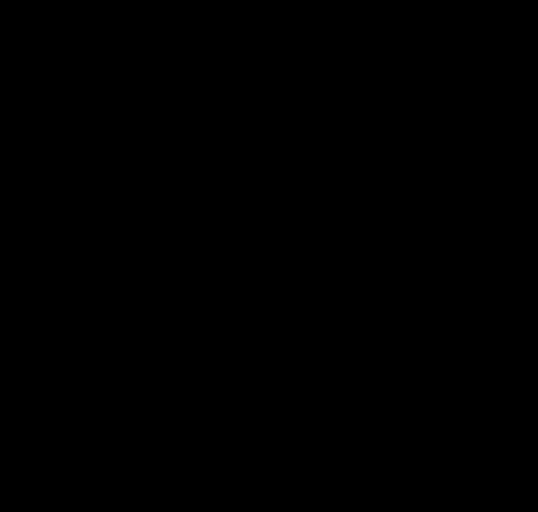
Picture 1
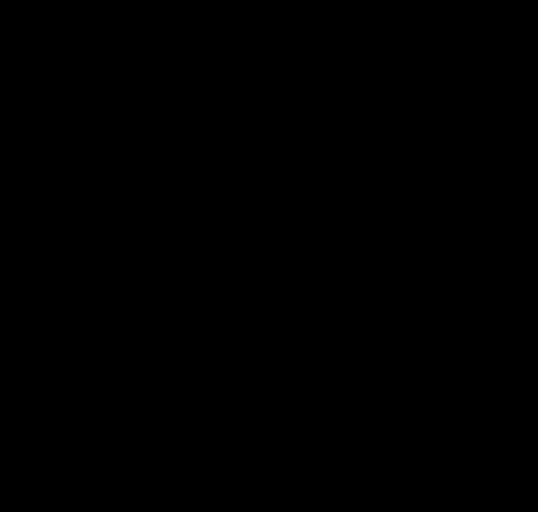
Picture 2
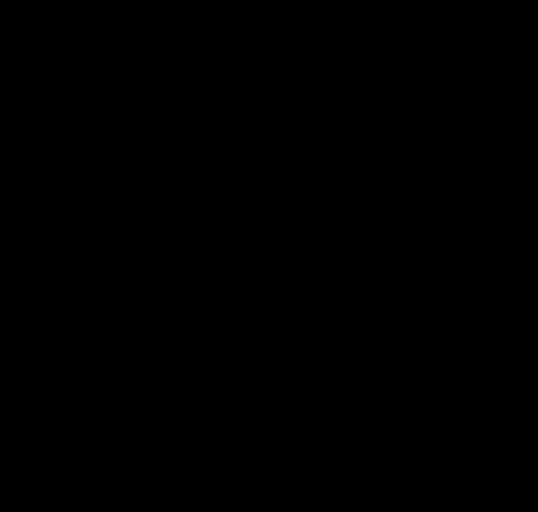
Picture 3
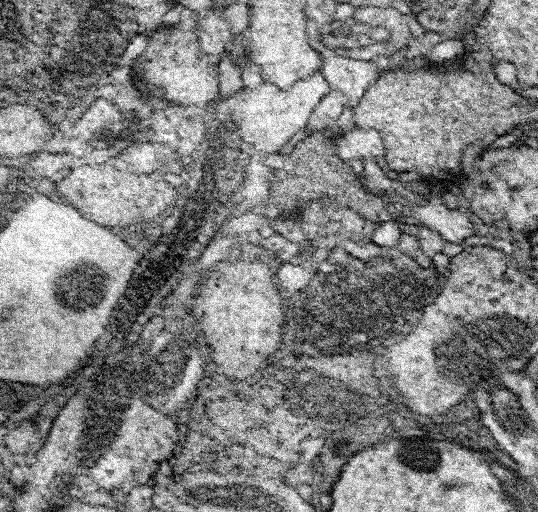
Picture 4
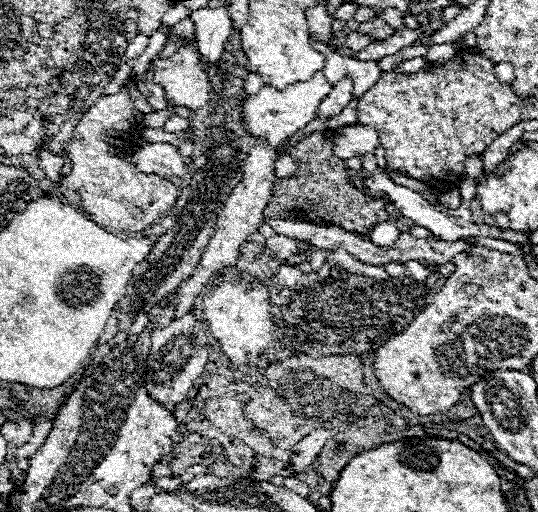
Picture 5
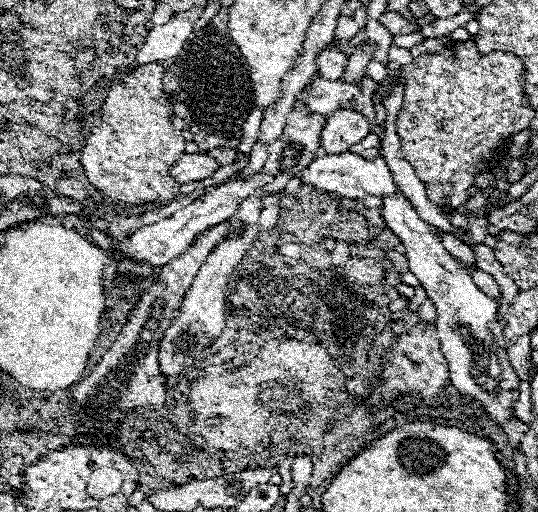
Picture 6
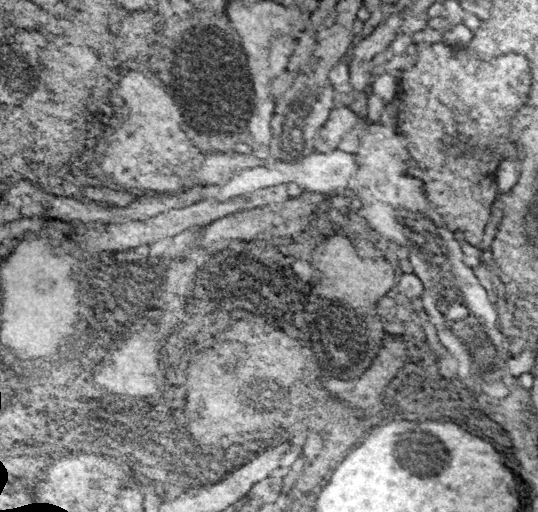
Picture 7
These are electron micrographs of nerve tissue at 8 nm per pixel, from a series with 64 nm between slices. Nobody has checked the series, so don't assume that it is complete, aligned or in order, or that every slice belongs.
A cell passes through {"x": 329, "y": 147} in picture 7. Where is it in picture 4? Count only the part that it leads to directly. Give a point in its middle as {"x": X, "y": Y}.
{"x": 359, "y": 144}

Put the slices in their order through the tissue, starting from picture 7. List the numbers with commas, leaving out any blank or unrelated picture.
7, 6, 5, 4

